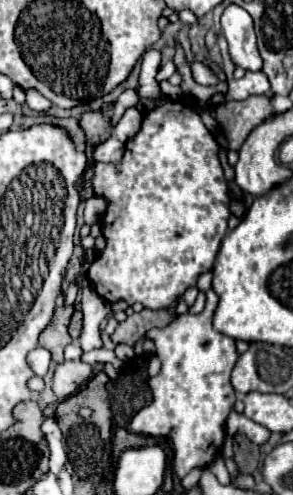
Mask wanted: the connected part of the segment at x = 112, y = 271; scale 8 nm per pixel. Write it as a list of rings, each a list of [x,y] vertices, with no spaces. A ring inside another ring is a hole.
[[[154,48],[146,51],[142,56],[138,77],[138,95],[142,99],[156,99],[156,107],[146,111],[142,129],[132,141],[126,143],[122,161],[118,165],[96,163],[92,179],[94,193],[104,195],[110,203],[100,221],[102,233],[106,237],[106,249],[100,253],[100,257],[94,259],[88,271],[90,283],[94,285],[94,291],[108,303],[142,303],[148,309],[168,307],[188,287],[196,285],[198,277],[214,265],[230,219],[228,183],[220,165],[218,143],[202,123],[196,107],[184,101],[172,101],[162,93],[156,81],[160,61],[160,51]]]

